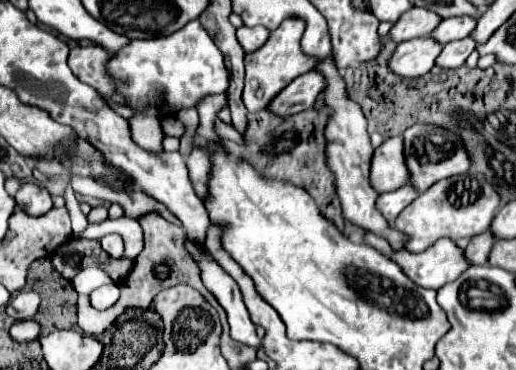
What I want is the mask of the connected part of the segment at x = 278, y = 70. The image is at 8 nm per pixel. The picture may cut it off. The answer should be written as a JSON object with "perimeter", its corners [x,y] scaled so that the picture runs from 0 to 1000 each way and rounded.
{"perimeter":[[[552,51],[541,78],[525,84],[517,116],[502,127],[502,138],[475,149],[475,241],[471,241],[471,278],[483,305],[498,305],[521,284],[521,273],[572,208],[603,192],[610,181],[610,159],[583,143],[579,105],[587,95],[587,57],[583,51]]]}

